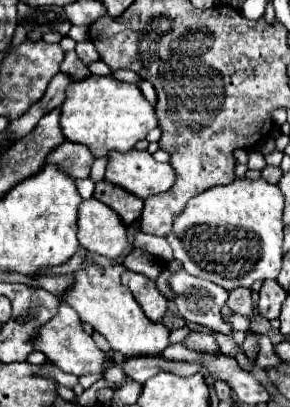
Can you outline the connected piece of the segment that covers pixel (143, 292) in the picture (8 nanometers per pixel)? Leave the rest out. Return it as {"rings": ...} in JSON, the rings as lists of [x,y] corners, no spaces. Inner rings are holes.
{"rings":[[[126,270],[126,274],[122,274],[122,282],[130,288],[132,296],[136,298],[136,302],[140,304],[140,308],[144,310],[144,314],[152,320],[152,322],[160,322],[164,312],[168,310],[168,302],[166,298],[162,298],[162,294],[158,292],[154,280],[130,272]]]}

